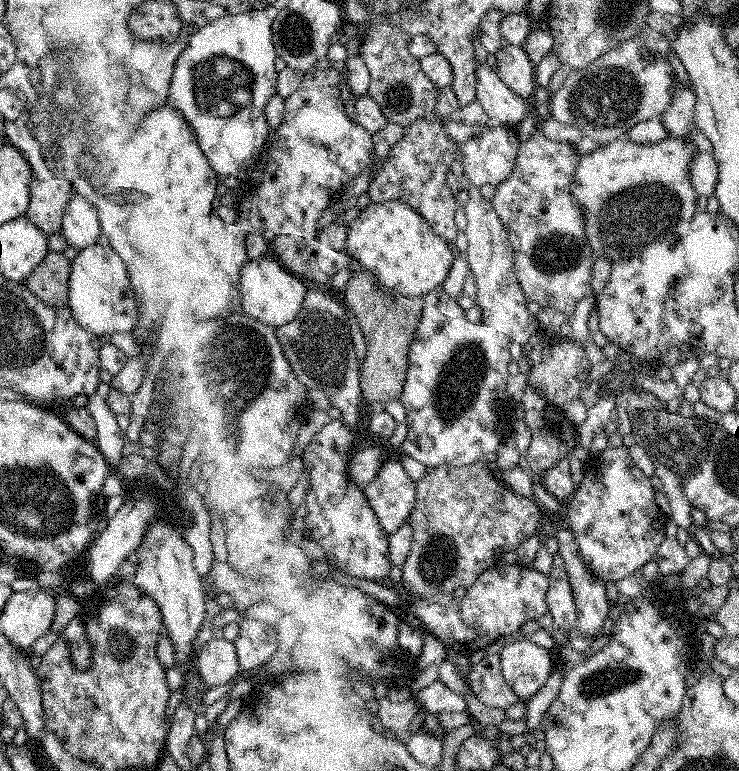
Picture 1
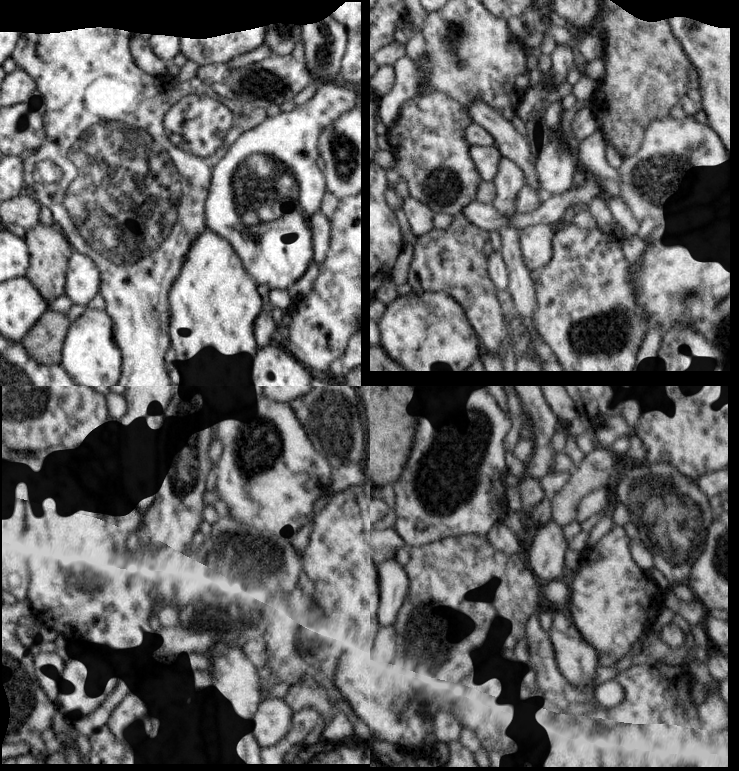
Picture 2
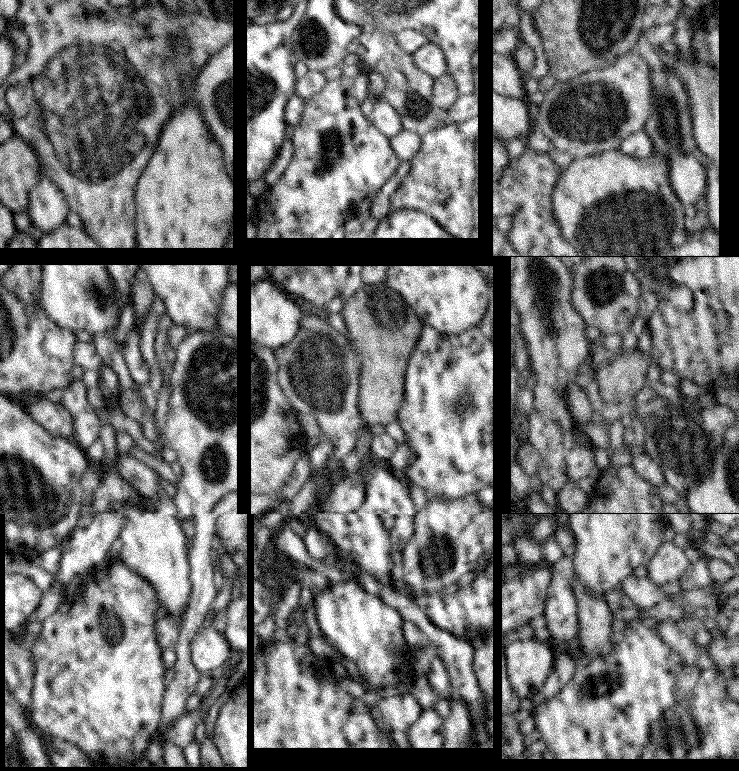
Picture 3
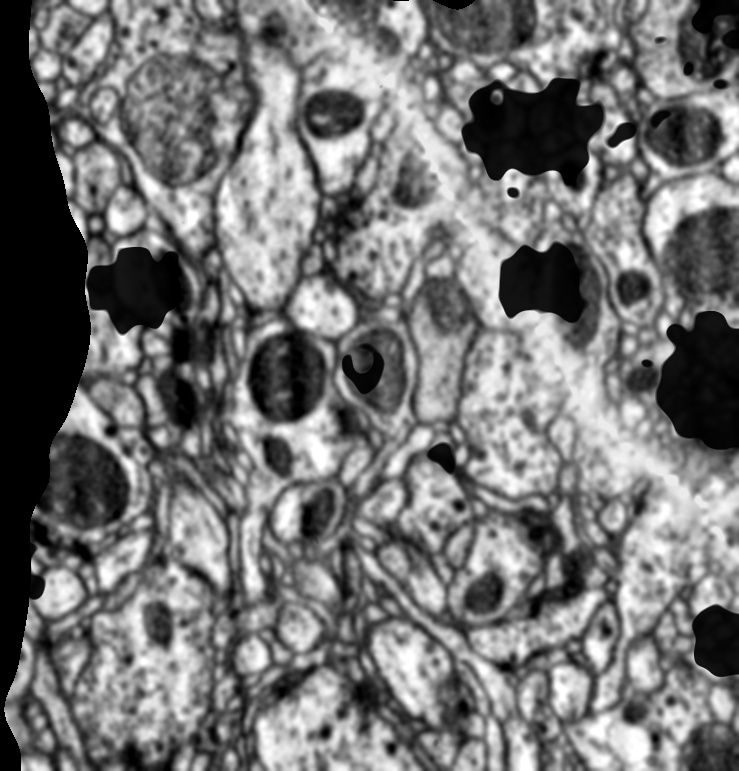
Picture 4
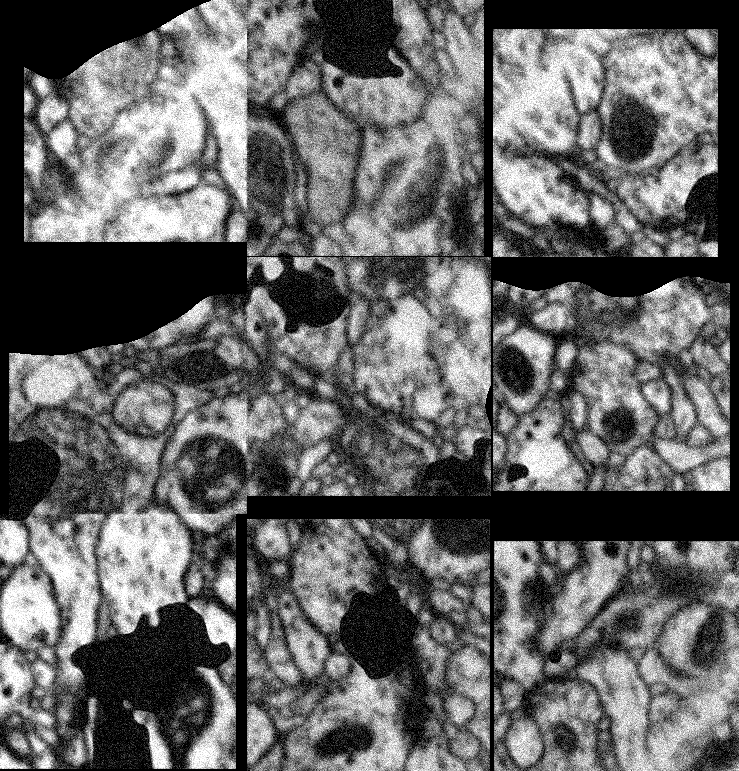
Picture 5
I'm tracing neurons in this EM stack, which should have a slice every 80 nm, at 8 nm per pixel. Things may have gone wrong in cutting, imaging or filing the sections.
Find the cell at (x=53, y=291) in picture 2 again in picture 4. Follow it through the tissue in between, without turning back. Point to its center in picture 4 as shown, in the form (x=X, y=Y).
(x=98, y=174)

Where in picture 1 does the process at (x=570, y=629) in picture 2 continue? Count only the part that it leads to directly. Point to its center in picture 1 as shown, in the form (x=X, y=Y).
(x=590, y=595)

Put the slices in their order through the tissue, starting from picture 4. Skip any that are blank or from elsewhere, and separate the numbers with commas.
4, 3, 1, 5, 2

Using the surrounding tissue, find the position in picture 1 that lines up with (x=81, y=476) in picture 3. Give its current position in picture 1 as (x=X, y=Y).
(x=103, y=480)

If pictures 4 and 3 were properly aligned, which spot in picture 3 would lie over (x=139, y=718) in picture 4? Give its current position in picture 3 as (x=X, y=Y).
(x=93, y=718)

